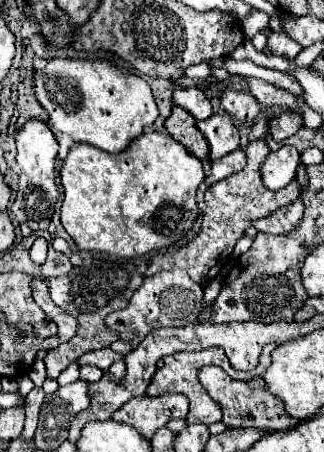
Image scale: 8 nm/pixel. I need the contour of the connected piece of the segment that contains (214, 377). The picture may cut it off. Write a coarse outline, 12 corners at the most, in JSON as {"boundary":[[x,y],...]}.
{"boundary":[[219,367],[199,381],[227,427],[285,431],[283,401],[259,381],[235,381]]}

